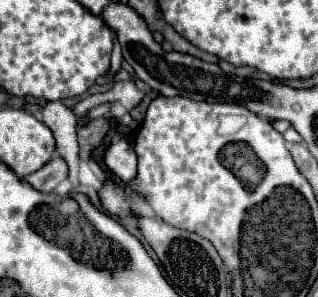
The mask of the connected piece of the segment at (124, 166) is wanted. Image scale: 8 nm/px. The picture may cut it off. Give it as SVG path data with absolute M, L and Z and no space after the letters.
M125 138L113 142L105 150L103 162L105 162L107 170L123 182L131 182L137 174L137 156L135 156L133 146Z

